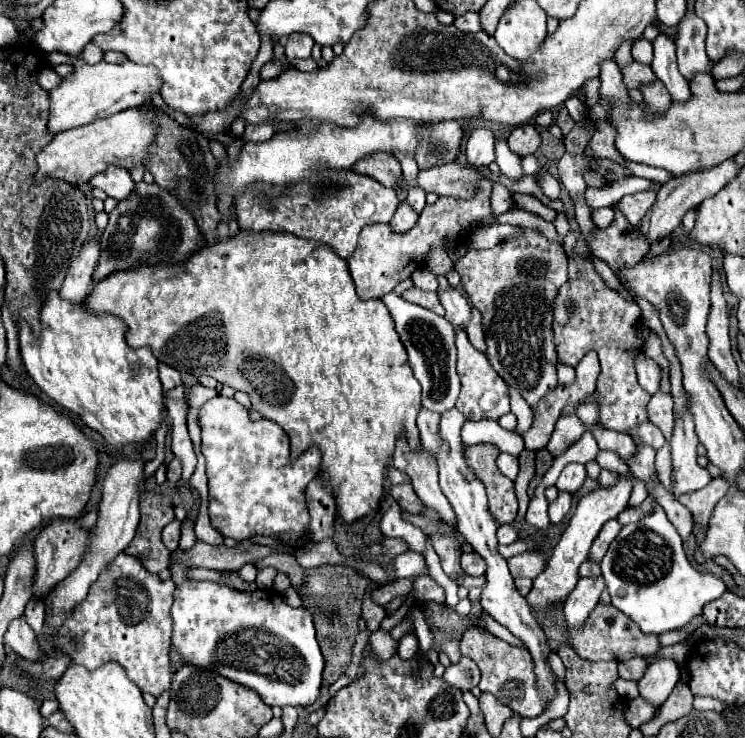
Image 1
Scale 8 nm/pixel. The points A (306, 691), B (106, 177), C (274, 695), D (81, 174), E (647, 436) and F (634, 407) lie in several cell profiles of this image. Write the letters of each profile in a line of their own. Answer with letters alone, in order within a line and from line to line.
A C
B
D
E
F

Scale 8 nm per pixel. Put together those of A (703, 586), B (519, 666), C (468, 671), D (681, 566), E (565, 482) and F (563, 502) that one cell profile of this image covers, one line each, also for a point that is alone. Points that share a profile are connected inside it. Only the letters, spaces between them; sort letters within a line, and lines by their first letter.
A D
B
C
E
F

